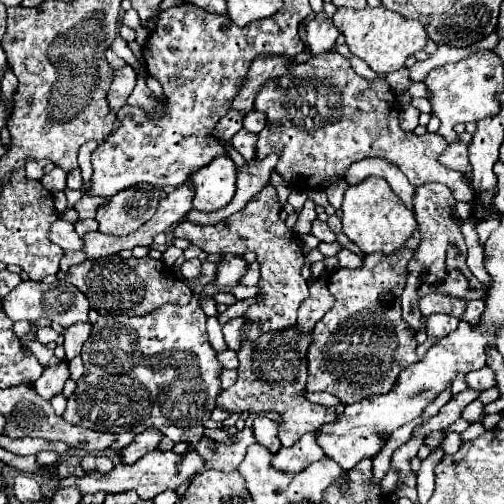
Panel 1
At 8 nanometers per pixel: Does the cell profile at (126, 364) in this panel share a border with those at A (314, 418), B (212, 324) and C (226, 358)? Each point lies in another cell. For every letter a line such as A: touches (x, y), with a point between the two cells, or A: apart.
A: touches (215, 397)
B: touches (207, 336)
C: touches (218, 360)

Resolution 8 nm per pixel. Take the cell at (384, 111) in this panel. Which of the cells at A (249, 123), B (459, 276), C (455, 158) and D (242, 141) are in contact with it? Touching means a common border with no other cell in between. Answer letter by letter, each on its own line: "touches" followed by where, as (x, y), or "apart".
A: touches (265, 118)
B: touches (442, 184)
C: touches (445, 164)
D: touches (255, 146)

